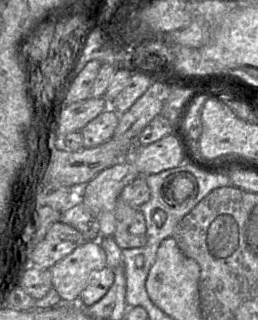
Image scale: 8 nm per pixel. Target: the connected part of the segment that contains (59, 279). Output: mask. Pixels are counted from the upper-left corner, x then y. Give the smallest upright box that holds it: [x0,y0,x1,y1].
[53,241,106,302]

